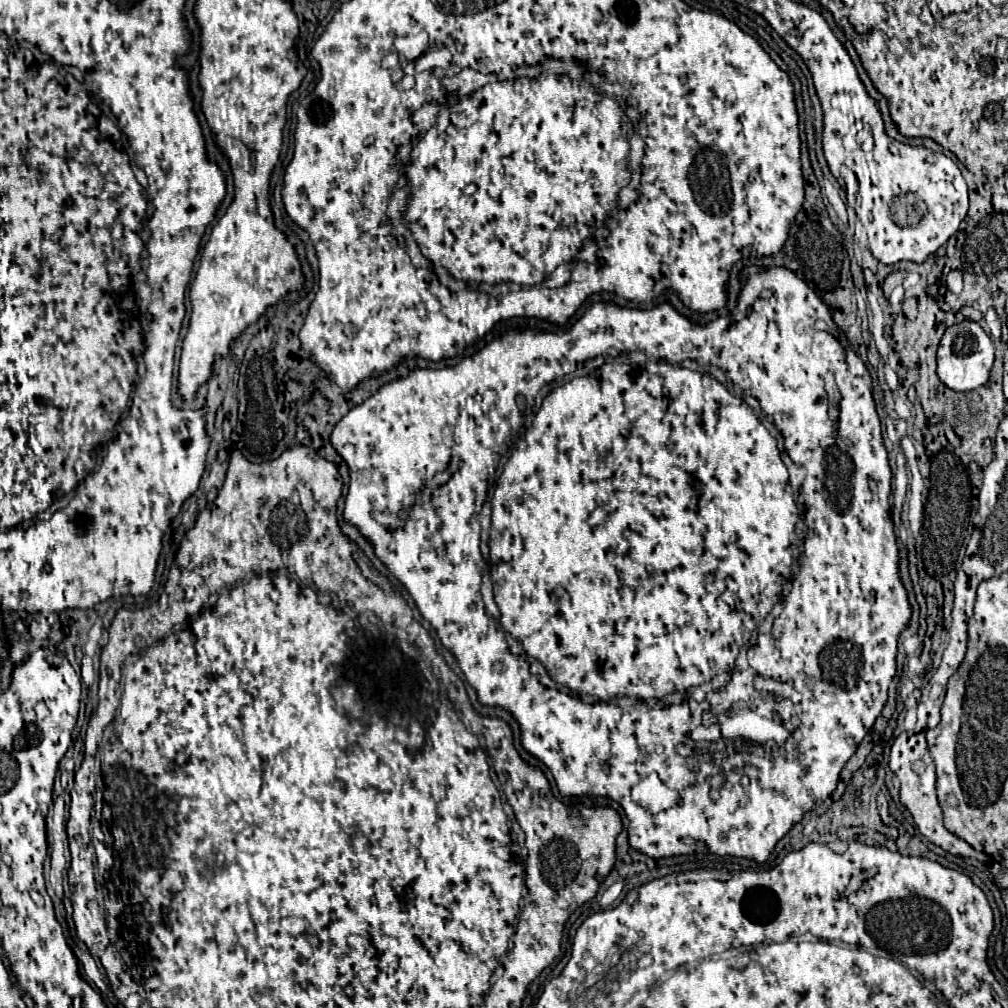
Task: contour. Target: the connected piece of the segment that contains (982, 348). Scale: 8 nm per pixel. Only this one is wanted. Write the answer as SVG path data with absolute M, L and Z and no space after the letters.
M965 320L945 330L937 352L937 376L947 388L967 392L983 386L989 380L993 358L995 358L995 346L989 334L977 322Z

